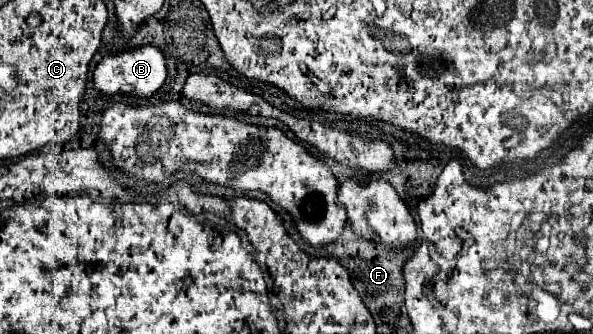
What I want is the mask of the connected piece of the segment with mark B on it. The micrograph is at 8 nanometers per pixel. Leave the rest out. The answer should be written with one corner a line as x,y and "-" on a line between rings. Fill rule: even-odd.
147,44
147,46
137,46
137,48
129,48
121,54
109,54
105,56
97,68
95,68
95,74
93,74
93,82
95,82
95,88
105,92
105,94
117,94
117,92
131,92
131,94
137,94
137,96
151,96
153,92
157,92
163,82
167,78
167,66
165,66
165,56
163,52
153,46
153,44

